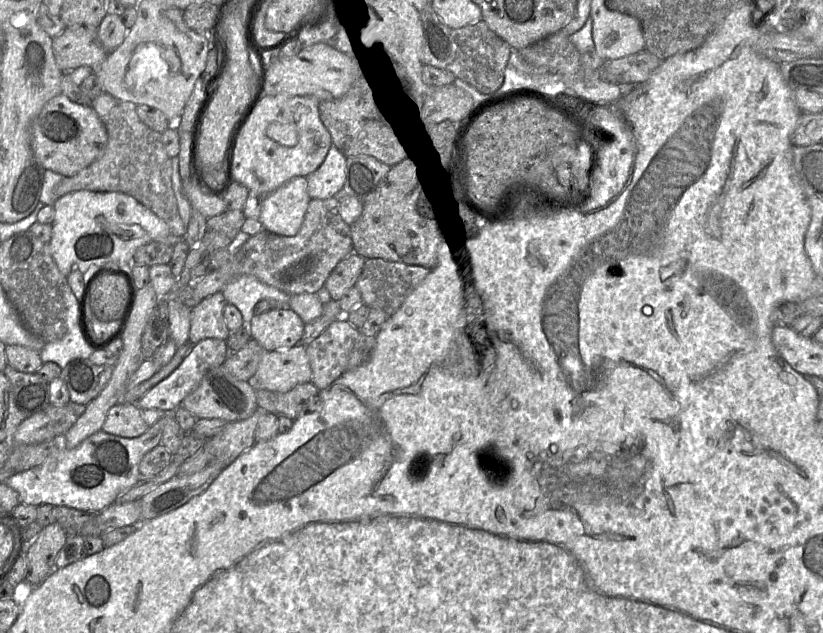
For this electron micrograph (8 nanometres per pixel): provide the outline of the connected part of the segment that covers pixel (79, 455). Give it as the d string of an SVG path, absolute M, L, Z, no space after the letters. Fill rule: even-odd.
M159 420L135 438L124 438L101 430L73 449L57 447L41 464L15 472L5 483L17 491L20 502L24 504L64 506L97 513L139 482L140 461L147 452L160 445L161 438Z

